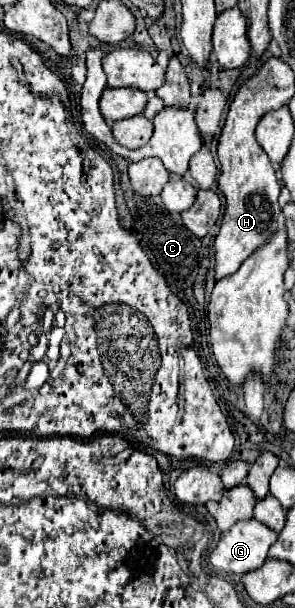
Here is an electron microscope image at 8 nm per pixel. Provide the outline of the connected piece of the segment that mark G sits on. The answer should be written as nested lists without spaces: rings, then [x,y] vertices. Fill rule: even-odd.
[[[250,520],[238,522],[222,536],[210,554],[210,564],[218,572],[246,574],[258,570],[266,562],[268,548],[276,542],[278,534],[268,526]]]

